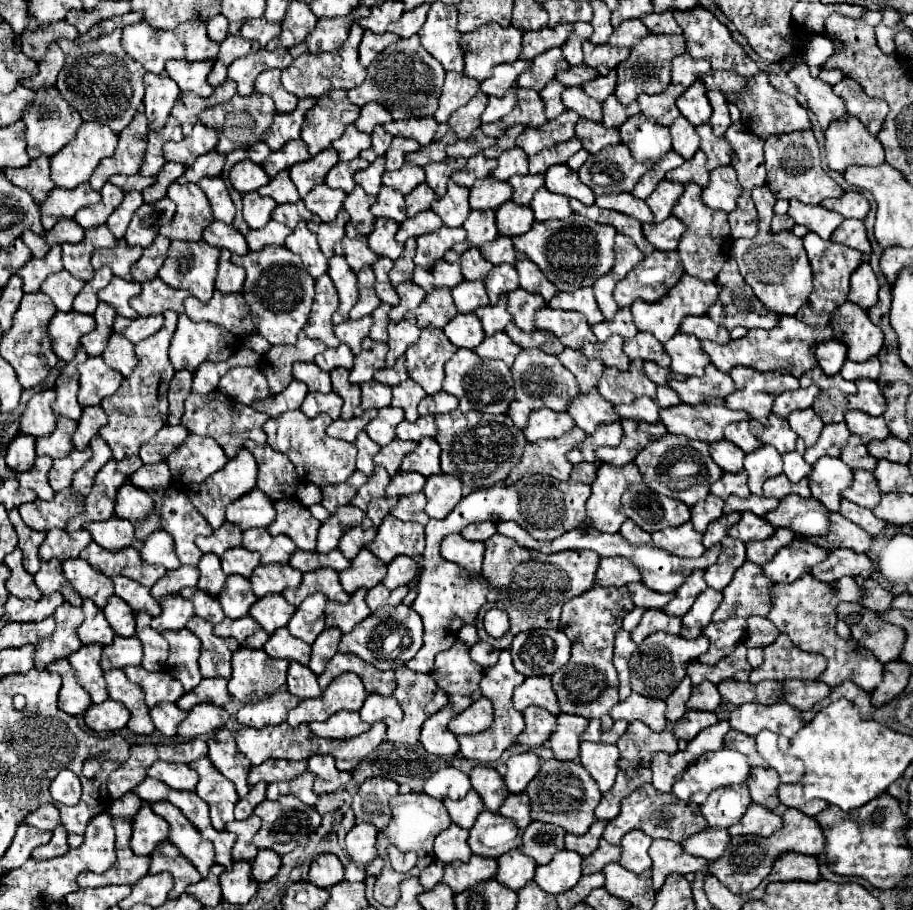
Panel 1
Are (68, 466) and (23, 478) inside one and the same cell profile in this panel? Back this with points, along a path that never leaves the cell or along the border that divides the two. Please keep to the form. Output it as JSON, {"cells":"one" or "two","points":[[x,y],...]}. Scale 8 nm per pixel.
{"cells":"two","points":[[54,460],[53,466],[51,467],[51,470],[48,474],[48,480],[49,485],[51,485],[53,491],[56,492]]}

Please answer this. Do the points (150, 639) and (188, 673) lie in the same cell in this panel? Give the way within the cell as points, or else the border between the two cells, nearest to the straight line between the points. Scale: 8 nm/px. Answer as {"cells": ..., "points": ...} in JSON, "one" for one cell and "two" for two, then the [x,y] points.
{"cells":"two","points":[[161,633],[161,635],[163,635],[163,637],[168,641],[169,644],[169,656],[165,669]]}

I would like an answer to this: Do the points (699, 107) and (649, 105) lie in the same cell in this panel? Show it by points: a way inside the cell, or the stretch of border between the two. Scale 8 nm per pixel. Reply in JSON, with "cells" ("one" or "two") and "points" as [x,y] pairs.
{"cells":"two","points":[[681,116],[681,112],[679,111],[676,102],[678,101],[678,98],[686,91],[686,88]]}

